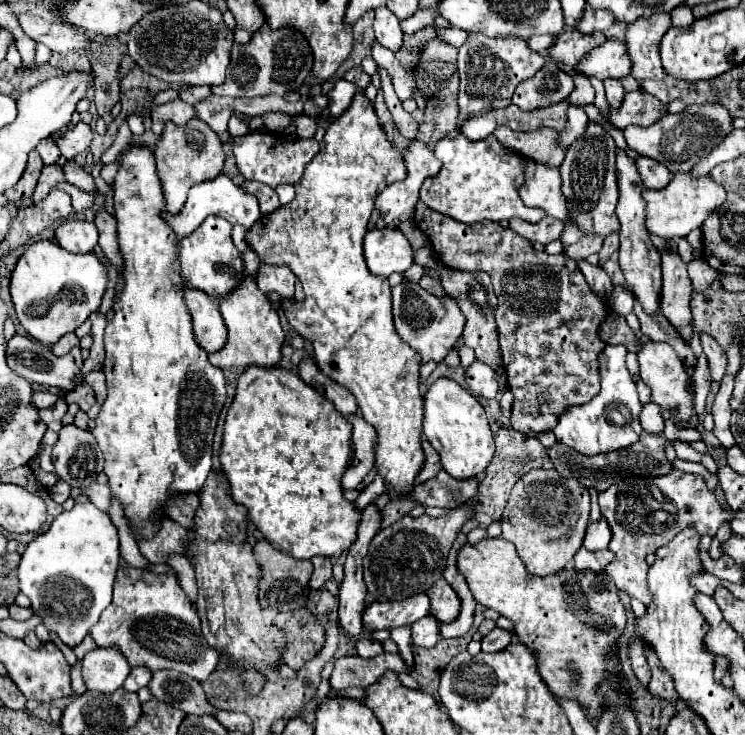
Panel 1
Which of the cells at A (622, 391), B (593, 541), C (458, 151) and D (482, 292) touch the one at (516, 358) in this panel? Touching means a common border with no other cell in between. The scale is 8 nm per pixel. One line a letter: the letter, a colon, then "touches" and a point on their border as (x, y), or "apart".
A: touches (589, 399)
B: apart
C: touches (453, 217)
D: touches (495, 309)

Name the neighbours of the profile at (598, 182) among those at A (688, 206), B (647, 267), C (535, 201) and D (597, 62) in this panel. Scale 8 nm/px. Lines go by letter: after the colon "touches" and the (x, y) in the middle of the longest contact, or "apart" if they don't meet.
A: apart
B: touches (617, 192)
C: touches (563, 193)
D: apart

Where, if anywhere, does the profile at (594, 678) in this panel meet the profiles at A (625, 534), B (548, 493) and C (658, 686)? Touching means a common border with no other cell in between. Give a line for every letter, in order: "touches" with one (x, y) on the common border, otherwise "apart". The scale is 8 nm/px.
A: touches (613, 582)
B: touches (524, 564)
C: apart

